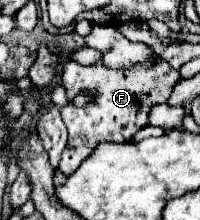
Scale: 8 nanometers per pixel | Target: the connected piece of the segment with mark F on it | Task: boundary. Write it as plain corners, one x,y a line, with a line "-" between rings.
159,59
159,63
153,69
131,67
123,73
105,69
103,61
99,61
93,67
85,67
85,65
79,65
77,61
69,61
63,65
61,79
69,99
73,99
83,89
89,89
95,95
95,101
85,109
77,109
73,105
67,105
61,109
63,123
67,125
67,131
69,131
69,143
61,157
59,169
65,175
71,175
95,151
99,143
105,143
105,141
129,143
133,135
147,125
147,111
155,103
165,103
169,99
173,85
179,81
179,71
171,69
163,59

